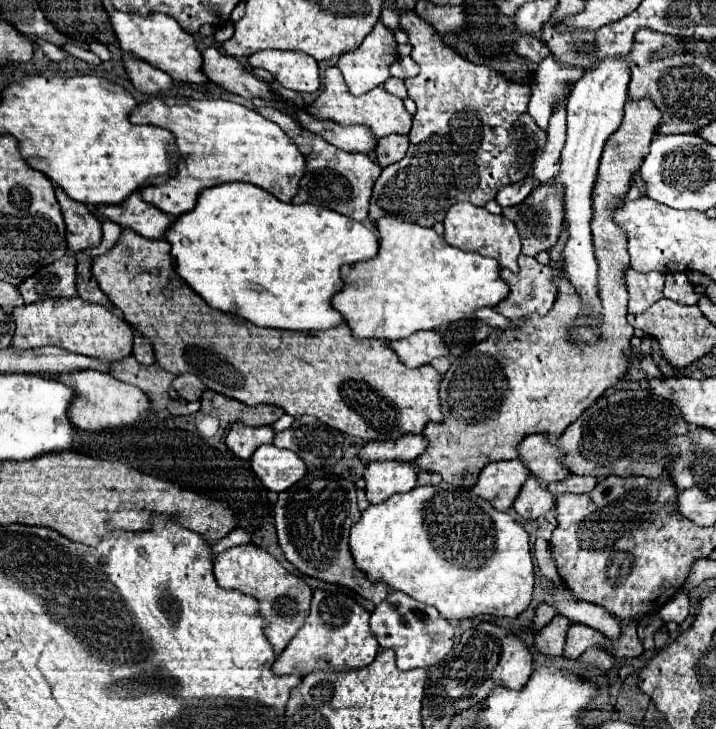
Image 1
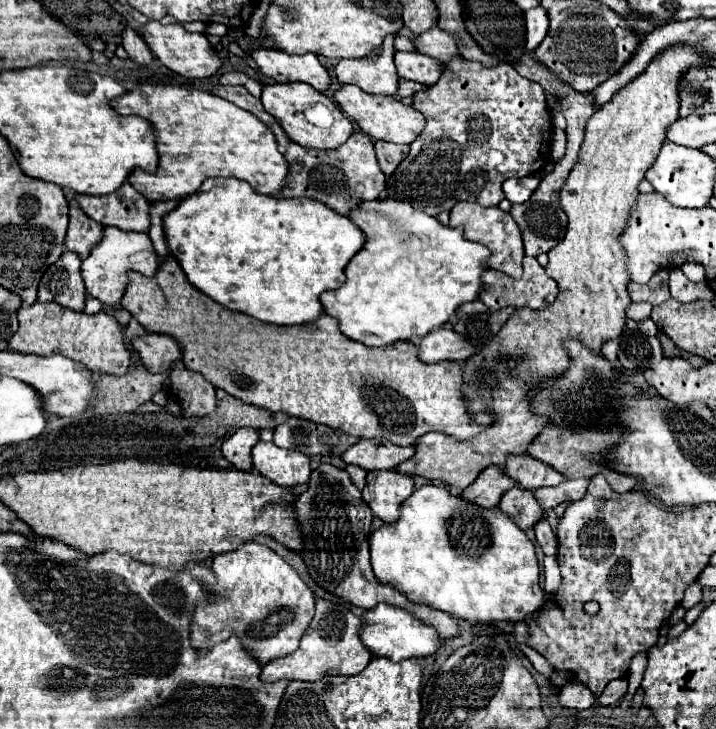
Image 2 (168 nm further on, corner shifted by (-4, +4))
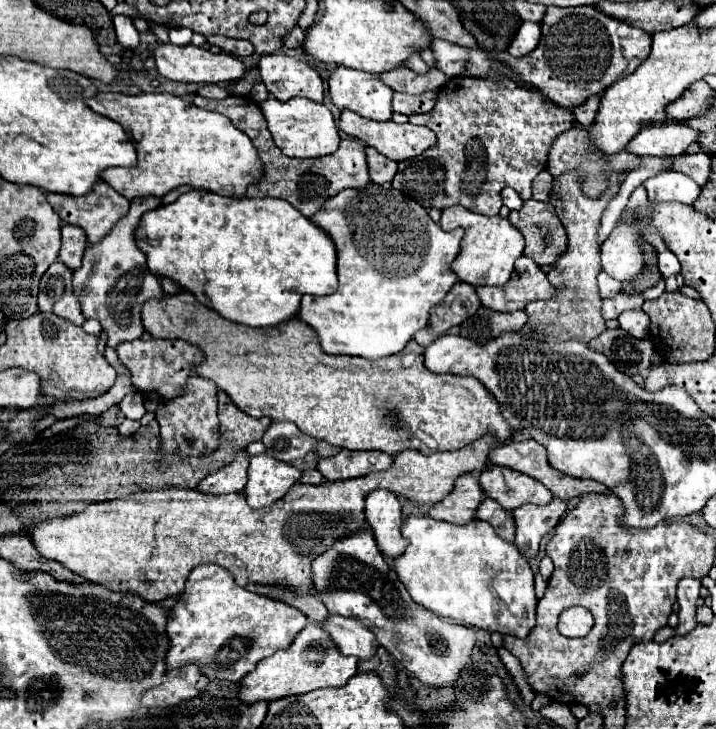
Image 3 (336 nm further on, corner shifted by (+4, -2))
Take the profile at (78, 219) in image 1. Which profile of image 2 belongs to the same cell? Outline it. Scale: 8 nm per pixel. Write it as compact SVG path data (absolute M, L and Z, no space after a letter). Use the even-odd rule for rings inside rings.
M75 196L69 200L69 230L65 236L65 246L71 252L77 252L79 258L87 258L89 252L97 246L97 242L103 238L103 226L95 220L91 220L81 206L77 204Z

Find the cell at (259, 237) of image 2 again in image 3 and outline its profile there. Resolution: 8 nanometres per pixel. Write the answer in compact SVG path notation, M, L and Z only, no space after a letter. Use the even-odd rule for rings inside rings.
M191 190L171 204L145 212L135 238L155 276L171 278L223 318L245 326L261 328L285 322L297 314L301 296L327 296L337 288L337 252L331 238L279 198L225 198Z

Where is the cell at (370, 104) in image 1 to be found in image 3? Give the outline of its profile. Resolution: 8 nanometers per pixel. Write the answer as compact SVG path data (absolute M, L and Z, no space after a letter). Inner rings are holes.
M349 110L341 114L339 128L345 134L361 140L365 146L377 148L377 152L381 152L383 156L387 156L389 160L395 160L395 162L415 158L415 156L423 154L427 148L433 148L437 144L437 136L433 132L429 132L429 128L425 128L425 126L413 126L409 122L407 124L395 124L393 120L389 120L389 122L369 122L367 118L361 118L359 114L353 114Z

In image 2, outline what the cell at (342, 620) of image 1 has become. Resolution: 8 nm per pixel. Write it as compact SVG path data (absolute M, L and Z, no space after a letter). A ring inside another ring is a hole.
M317 598L317 612L313 616L313 624L305 630L299 648L283 658L271 660L263 666L261 678L265 682L277 682L281 678L287 680L317 680L325 674L359 674L371 660L371 652L361 644L361 618L357 618L347 606L341 602Z

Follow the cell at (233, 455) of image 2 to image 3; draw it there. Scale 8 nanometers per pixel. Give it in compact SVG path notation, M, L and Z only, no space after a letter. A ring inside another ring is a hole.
M241 450L235 454L233 462L217 472L211 472L205 480L199 482L197 490L203 494L231 494L231 492L243 492L247 484L247 466L245 466L247 454Z

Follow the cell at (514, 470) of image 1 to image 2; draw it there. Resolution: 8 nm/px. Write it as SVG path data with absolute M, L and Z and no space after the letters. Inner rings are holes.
M489 466L477 476L477 480L471 486L463 490L463 496L469 502L475 502L483 508L495 508L501 496L513 486L517 486L517 480L505 474L501 466Z

